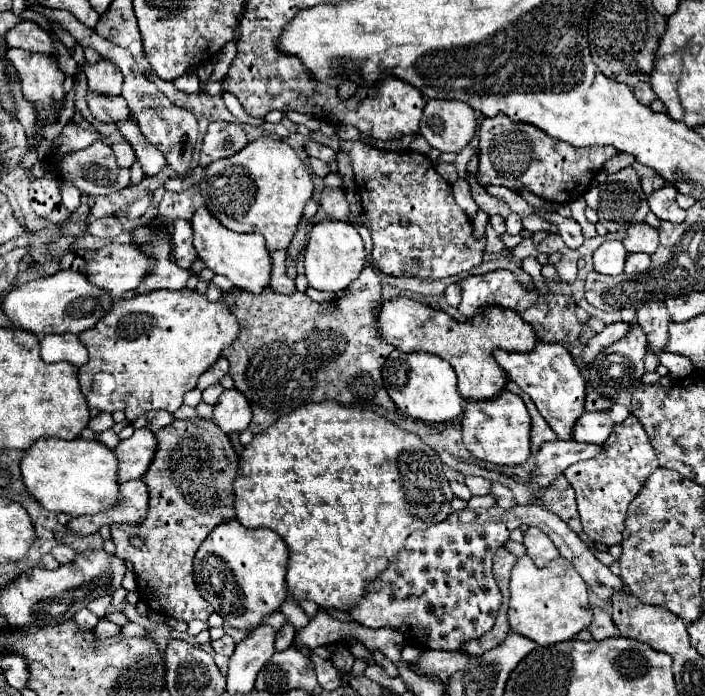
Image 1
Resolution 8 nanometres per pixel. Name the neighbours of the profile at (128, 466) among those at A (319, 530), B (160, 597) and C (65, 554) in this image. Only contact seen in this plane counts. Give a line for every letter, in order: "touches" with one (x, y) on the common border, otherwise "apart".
A: apart
B: touches (154, 456)
C: apart

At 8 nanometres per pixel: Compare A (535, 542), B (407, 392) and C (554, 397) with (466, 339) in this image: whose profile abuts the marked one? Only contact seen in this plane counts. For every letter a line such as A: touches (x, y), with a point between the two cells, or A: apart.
A: apart
B: touches (452, 369)
C: touches (511, 352)

